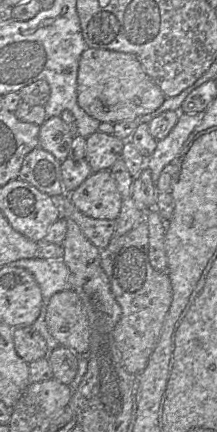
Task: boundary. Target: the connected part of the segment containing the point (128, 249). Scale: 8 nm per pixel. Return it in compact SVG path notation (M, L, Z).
M145 219L125 235L112 237L107 247L101 250L101 264L110 281L112 294L121 307L121 316L113 331L115 346L119 351L122 366L132 375L139 376L147 366L162 331L171 306L173 291L167 272L155 270L149 260L149 230Z

